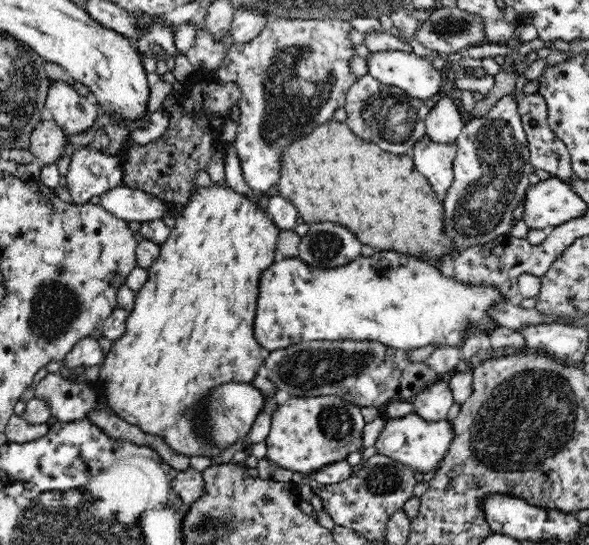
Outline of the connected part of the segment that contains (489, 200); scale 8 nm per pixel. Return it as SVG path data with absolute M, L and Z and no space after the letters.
M545 59L535 60L525 73L518 75L513 93L499 99L485 116L474 117L464 124L455 141L454 180L441 200L445 207L445 233L453 239L452 243L459 252L492 242L508 233L519 201L524 201L527 190L532 186L527 175L533 172L534 167L517 110L517 95L522 93L526 83L541 77L546 68Z

